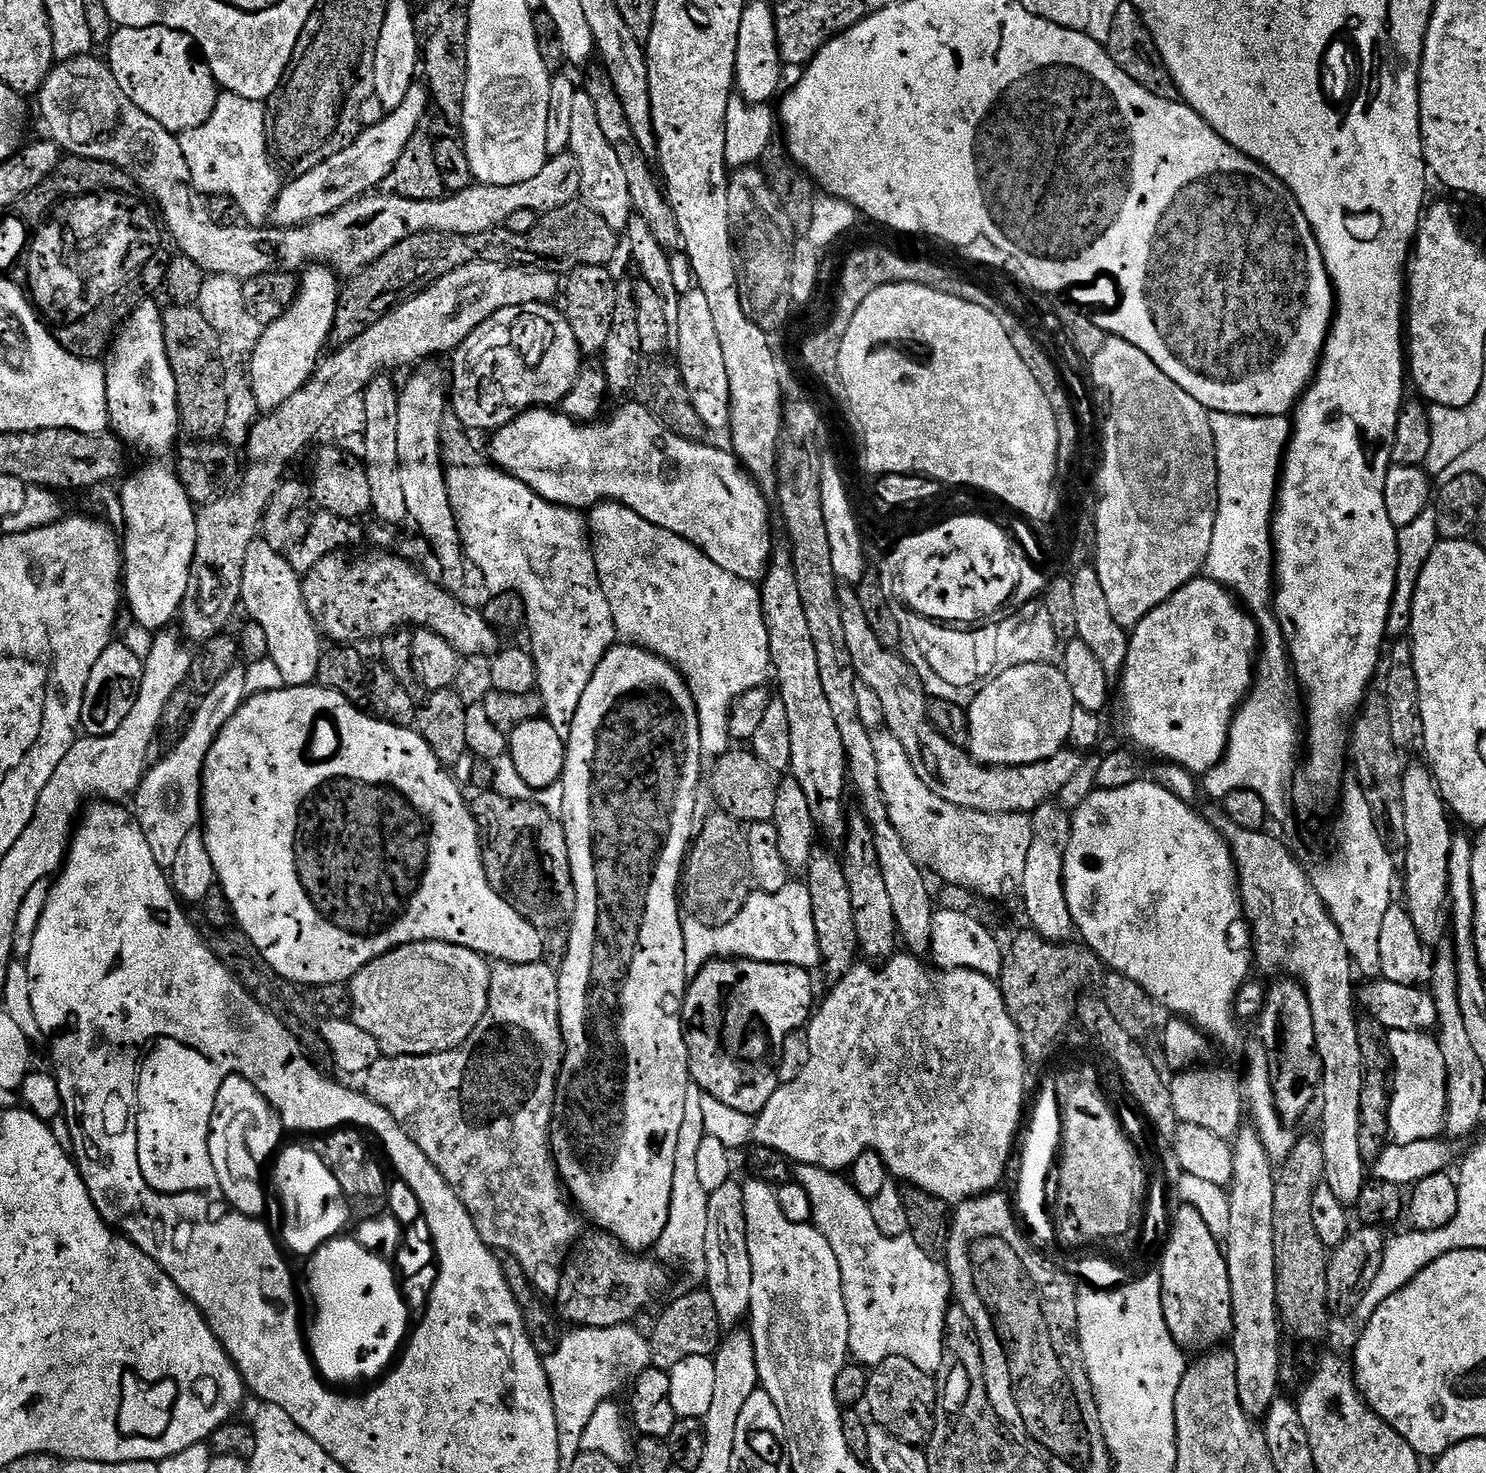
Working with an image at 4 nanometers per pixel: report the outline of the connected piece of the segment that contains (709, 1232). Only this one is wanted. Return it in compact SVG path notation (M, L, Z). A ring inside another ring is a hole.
M726 1181L708 1193L703 1238L704 1288L711 1298L717 1323L725 1328L735 1327L735 1323L745 1317L749 1306L750 1260L744 1232L743 1187L734 1182Z

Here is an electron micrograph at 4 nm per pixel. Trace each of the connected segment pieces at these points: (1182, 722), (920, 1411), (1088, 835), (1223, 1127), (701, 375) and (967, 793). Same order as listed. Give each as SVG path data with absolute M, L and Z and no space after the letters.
M1207 578L1191 580L1186 586L1182 586L1172 597L1160 604L1155 611L1146 614L1131 629L1128 637L1128 653L1122 671L1119 673L1120 688L1124 691L1124 724L1128 727L1128 736L1144 752L1153 752L1161 756L1161 761L1169 764L1177 764L1193 774L1203 774L1219 764L1224 758L1224 752L1228 749L1228 731L1232 725L1232 719L1236 717L1236 709L1244 703L1254 683L1254 661L1258 651L1258 625L1251 615L1238 603L1235 596L1218 582Z
M891 1356L875 1365L867 1373L868 1385L862 1404L865 1409L868 1407L867 1419L875 1427L894 1434L894 1438L902 1442L920 1446L930 1435L938 1388L932 1385L931 1378L918 1365L916 1360L907 1360L901 1356Z
M1135 780L1122 790L1091 792L1071 813L1068 848L1064 851L1064 893L1070 906L1072 923L1078 936L1080 932L1079 939L1091 948L1111 971L1120 972L1121 975L1133 980L1163 1008L1168 1009L1169 1013L1191 1022L1197 1029L1207 1033L1213 1041L1216 1039L1228 1044L1236 1036L1236 1024L1232 1018L1234 1019L1234 1001L1241 991L1239 974L1228 972L1228 928L1234 927L1236 919L1239 921L1242 916L1236 863L1232 861L1227 842L1213 830L1201 813L1199 816L1192 809L1193 805L1189 801L1178 799L1161 784L1148 780Z
M1192 1066L1180 1070L1170 1080L1168 1090L1172 1099L1172 1114L1181 1125L1200 1126L1202 1130L1210 1130L1210 1134L1218 1134L1232 1138L1242 1126L1240 1121L1240 1100L1242 1104L1242 1084L1232 1072L1224 1068L1204 1068Z
M698 290L683 293L678 306L678 322L674 326L674 344L676 340L676 356L680 376L690 396L698 418L702 418L705 429L709 433L720 432L731 425L730 418L730 378L726 378L726 362L722 358L722 346L718 346L718 333L714 331L714 318L710 315L710 305L706 303L706 294Z
M851 587L840 588L840 613L842 630L846 630L846 650L850 650L857 681L878 694L887 735L902 744L914 774L918 774L918 778L935 796L959 808L978 810L982 814L1031 814L1041 804L1059 797L1062 786L1074 778L1082 763L1081 753L1075 750L1061 750L1042 762L1013 768L978 764L967 751L960 749L959 752L953 741L946 739L928 722L928 700L925 689L916 679L916 673L899 651L882 646L882 642L874 638L874 630L870 630L870 622L866 622L860 597Z

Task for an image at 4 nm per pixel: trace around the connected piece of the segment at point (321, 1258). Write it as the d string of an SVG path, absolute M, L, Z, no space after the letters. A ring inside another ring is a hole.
M340 1236L326 1242L317 1253L314 1290L318 1301L313 1305L316 1316L308 1337L313 1364L328 1382L382 1376L399 1353L402 1344L398 1338L404 1328L404 1310L396 1298L388 1270L384 1274L378 1260L342 1241Z

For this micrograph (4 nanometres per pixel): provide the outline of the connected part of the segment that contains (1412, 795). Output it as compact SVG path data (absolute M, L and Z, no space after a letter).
M1409 763L1404 769L1402 778L1402 810L1406 810L1406 848L1402 853L1404 859L1404 900L1403 907L1408 910L1408 917L1414 926L1414 930L1420 935L1425 945L1435 945L1440 939L1442 932L1442 920L1440 910L1449 903L1448 892L1448 862L1450 860L1451 842L1453 833L1450 832L1448 820L1449 813L1446 811L1444 799L1440 796L1440 789L1436 787L1436 778L1432 775L1431 768L1427 763Z

